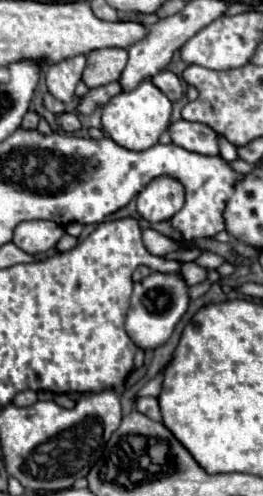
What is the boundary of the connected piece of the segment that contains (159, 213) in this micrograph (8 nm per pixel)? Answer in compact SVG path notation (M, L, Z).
M157 177L137 195L137 211L149 223L169 221L185 203L185 189L177 179Z

